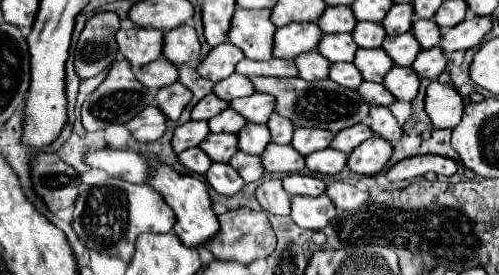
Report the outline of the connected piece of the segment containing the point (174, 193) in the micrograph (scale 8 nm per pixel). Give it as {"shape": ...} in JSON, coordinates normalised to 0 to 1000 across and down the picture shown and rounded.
{"shape":[[[297,567],[301,582],[301,604],[309,604],[309,633],[301,647],[301,676],[309,676],[333,727],[333,742],[349,764],[353,778],[353,822],[349,822],[349,844],[353,858],[365,873],[369,895],[381,895],[381,902],[401,902],[409,895],[417,873],[425,873],[433,858],[433,844],[441,836],[441,815],[437,815],[437,793],[425,764],[425,735],[421,735],[421,713],[417,713],[417,684],[409,662],[401,662],[397,647],[389,640],[369,640],[369,633],[357,633],[353,618],[345,618],[341,604],[317,589],[309,567]]]}

